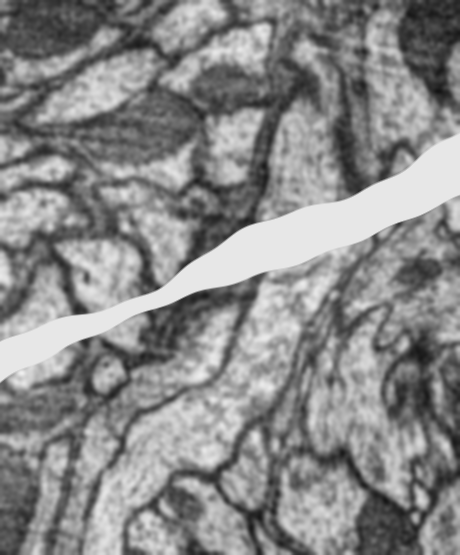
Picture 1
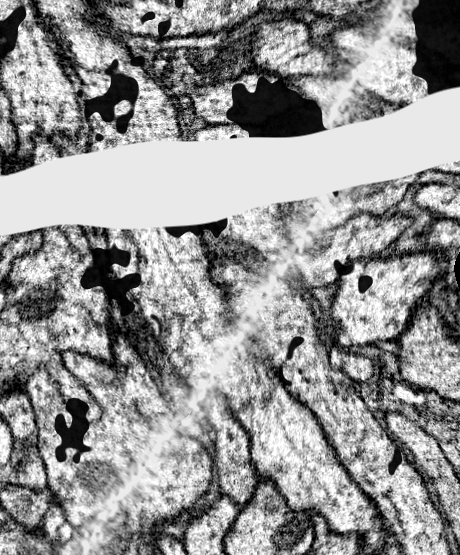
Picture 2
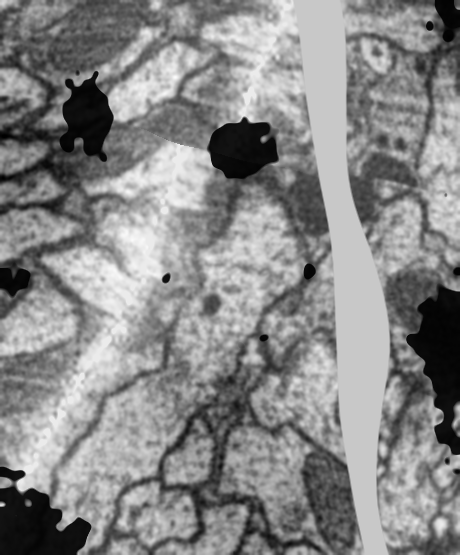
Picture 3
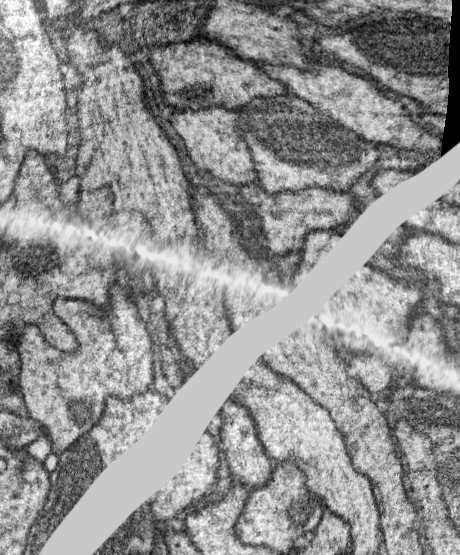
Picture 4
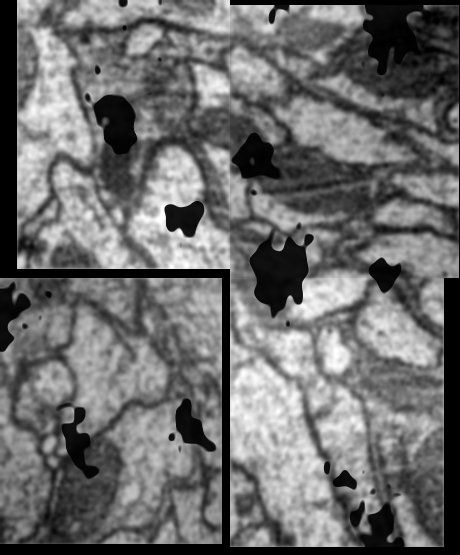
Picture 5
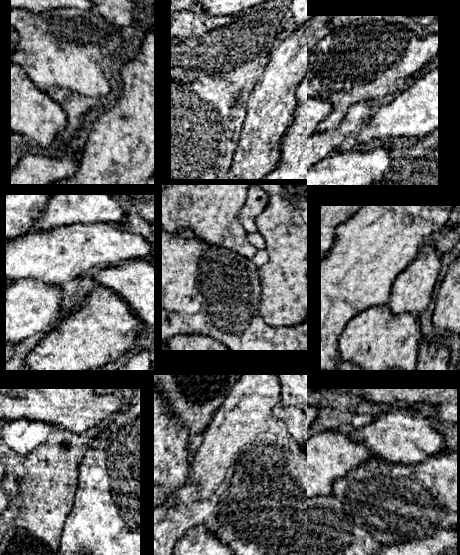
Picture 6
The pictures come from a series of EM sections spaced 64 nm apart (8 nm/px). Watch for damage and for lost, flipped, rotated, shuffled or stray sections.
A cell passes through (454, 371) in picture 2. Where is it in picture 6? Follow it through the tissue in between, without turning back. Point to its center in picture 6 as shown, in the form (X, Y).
(102, 331)

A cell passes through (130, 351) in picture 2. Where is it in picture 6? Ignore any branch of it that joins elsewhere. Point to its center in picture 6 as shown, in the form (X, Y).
(207, 203)

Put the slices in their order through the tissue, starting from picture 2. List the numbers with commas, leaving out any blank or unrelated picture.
2, 4, 1, 5, 3, 6

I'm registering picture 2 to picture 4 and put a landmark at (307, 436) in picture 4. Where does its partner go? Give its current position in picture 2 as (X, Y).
(294, 453)

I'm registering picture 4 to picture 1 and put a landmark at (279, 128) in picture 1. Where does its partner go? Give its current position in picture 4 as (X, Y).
(154, 131)

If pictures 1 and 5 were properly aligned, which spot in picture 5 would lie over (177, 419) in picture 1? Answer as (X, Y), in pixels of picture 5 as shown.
(262, 392)

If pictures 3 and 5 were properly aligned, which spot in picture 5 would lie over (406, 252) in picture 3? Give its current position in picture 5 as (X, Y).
(77, 229)

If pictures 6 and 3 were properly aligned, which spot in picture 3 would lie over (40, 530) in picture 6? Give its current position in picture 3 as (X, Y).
(398, 154)

